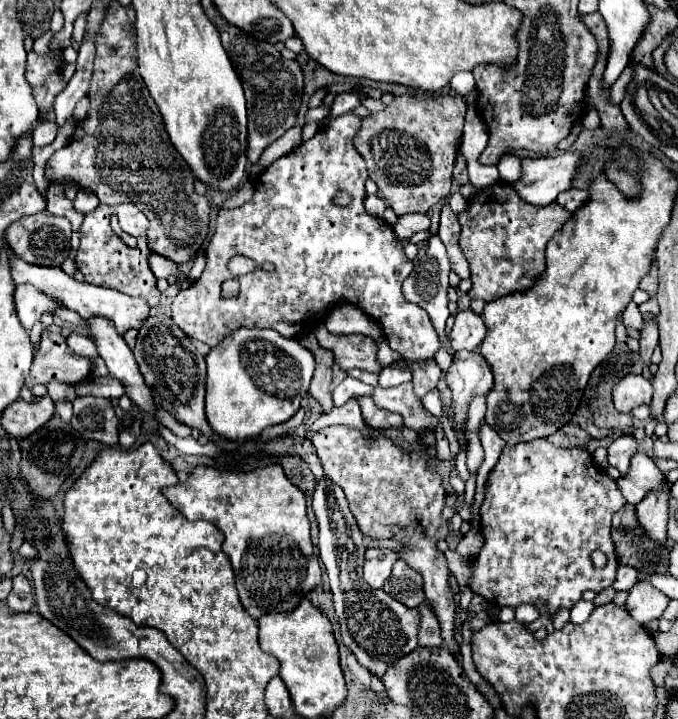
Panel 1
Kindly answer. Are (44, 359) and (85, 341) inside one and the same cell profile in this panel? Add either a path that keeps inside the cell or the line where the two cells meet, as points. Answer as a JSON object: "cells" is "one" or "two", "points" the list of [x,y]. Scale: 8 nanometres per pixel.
{"cells":"two","points":[[66,339],[67,346],[69,346],[73,354],[82,356],[83,358],[88,358],[92,361]]}

